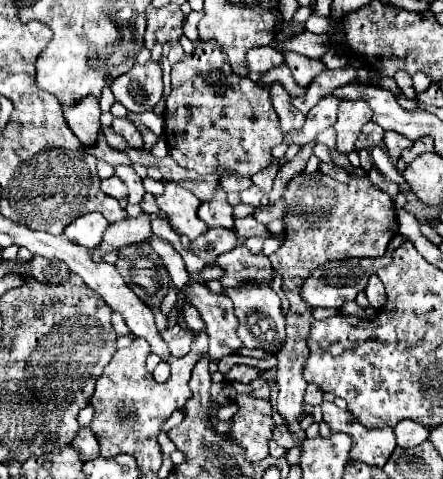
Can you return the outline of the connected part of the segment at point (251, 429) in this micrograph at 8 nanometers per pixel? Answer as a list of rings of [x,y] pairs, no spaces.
[[[233,383],[233,387],[237,391],[235,403],[239,405],[239,411],[231,419],[231,431],[227,437],[245,449],[245,459],[259,463],[269,457],[269,441],[275,429],[271,403],[253,397],[251,385]]]

